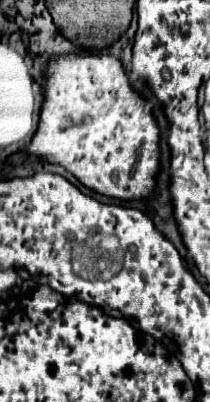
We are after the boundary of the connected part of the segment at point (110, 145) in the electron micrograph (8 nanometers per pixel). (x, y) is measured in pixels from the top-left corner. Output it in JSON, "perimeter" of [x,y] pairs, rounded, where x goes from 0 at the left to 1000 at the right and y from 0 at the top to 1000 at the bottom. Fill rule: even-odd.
{"perimeter":[[[424,132],[252,147],[224,167],[195,301],[129,366],[138,381],[367,430],[405,465],[481,485],[557,495],[700,490],[767,420],[767,405],[738,410],[767,391],[757,321],[700,251],[624,221],[629,179],[624,159],[614,187],[595,187],[576,152],[529,137]]]}

